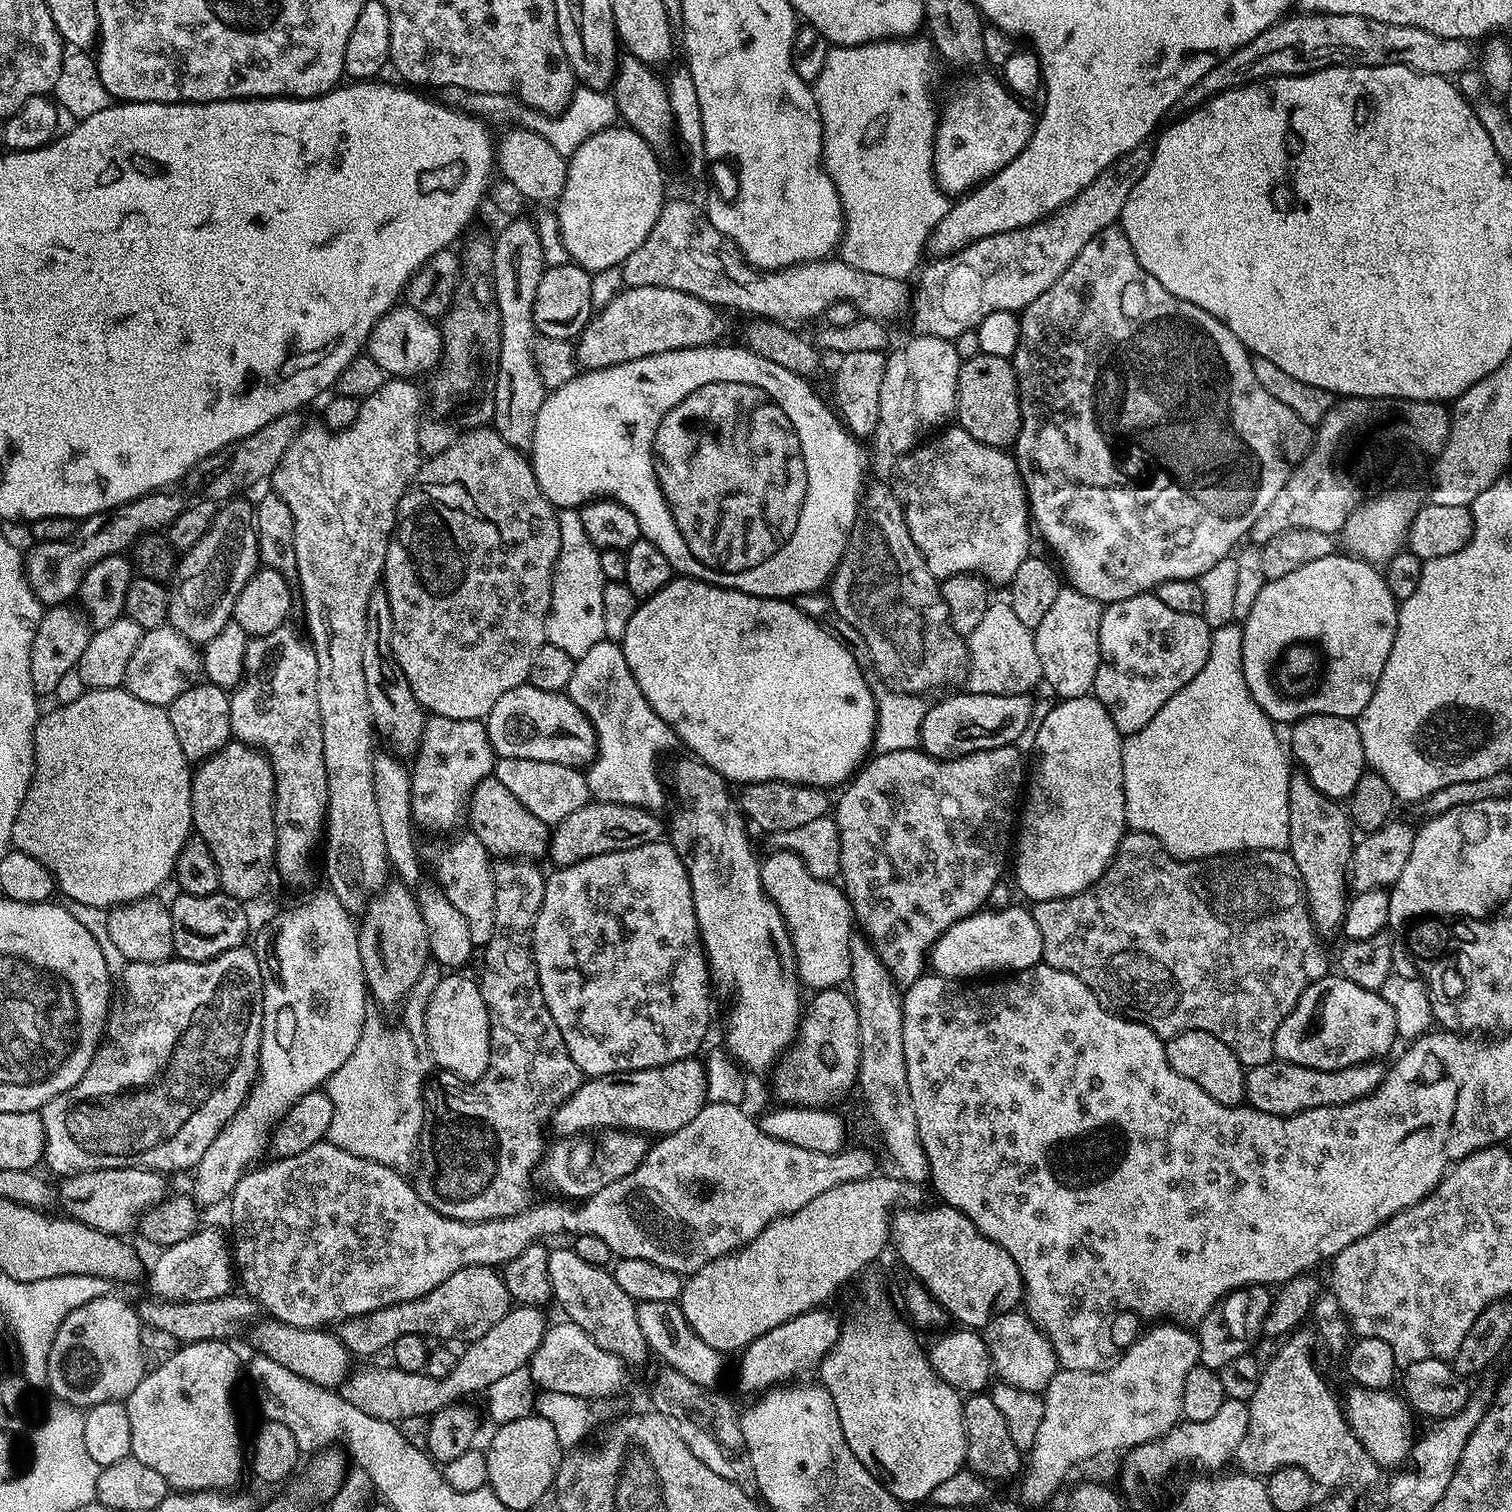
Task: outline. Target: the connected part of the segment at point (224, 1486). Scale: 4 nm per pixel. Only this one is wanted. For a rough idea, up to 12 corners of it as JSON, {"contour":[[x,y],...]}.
{"contour":[[194,1341],[126,1401],[131,1459],[169,1489],[235,1489],[242,1360]]}

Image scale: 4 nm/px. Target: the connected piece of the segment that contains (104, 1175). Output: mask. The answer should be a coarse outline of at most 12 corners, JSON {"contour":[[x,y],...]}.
{"contour":[[95,1168],[58,1184],[69,1217],[128,1234],[169,1195],[151,1168]]}

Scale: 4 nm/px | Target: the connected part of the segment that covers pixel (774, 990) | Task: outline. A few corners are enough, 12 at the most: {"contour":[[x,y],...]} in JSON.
{"contour":[[672,768],[670,843],[694,894],[726,1051],[767,1073],[802,985],[729,781]]}

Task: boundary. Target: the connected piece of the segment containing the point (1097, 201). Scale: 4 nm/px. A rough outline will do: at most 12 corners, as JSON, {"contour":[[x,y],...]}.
{"contour":[[1151,147],[1029,228],[919,273],[910,316],[955,341],[1023,312],[1119,221]]}

